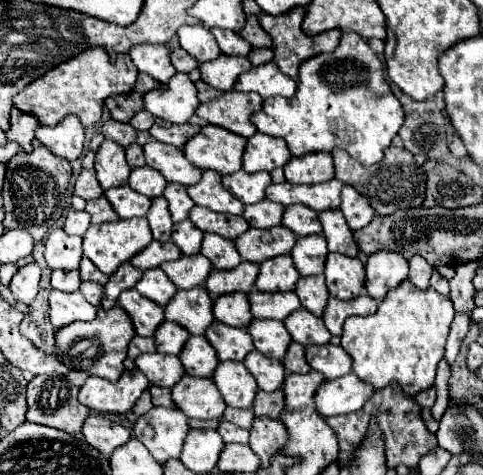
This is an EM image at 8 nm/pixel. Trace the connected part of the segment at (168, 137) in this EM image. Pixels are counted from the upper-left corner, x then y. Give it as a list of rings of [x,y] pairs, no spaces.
[[[184,123],[184,125],[170,125],[170,127],[160,127],[160,125],[152,125],[150,127],[150,135],[156,139],[156,141],[162,141],[162,143],[168,143],[168,145],[174,145],[174,147],[184,147],[186,141],[190,137],[194,137],[196,133],[200,131],[200,127],[196,125],[190,125],[190,123]]]

